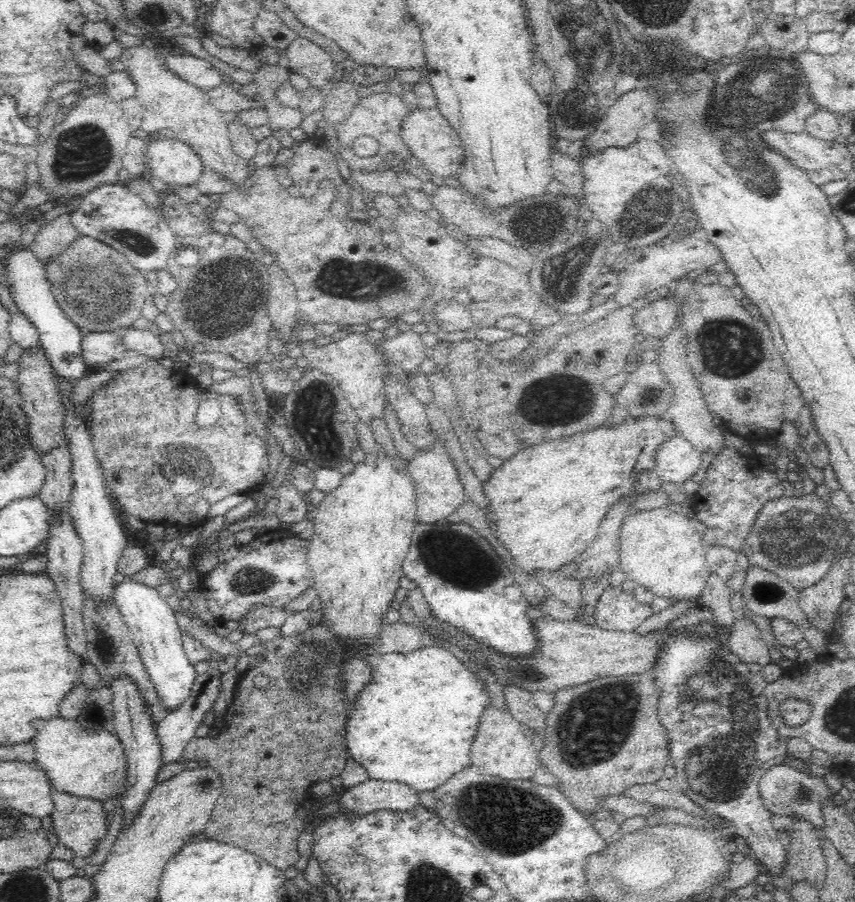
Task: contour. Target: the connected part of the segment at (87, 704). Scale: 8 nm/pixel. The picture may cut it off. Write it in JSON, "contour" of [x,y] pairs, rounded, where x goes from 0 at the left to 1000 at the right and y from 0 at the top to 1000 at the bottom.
{"contour":[[[119,758],[118,763],[104,765],[101,776],[97,776],[90,799],[94,805],[105,809],[132,810],[131,789],[133,789],[131,766]]]}

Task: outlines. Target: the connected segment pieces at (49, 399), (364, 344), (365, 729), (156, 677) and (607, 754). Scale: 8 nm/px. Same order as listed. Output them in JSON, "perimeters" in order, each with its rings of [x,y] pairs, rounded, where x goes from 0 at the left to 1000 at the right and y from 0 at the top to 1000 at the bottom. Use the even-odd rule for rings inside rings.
{"perimeters":[[[[42,384],[37,388],[27,388],[26,398],[21,404],[23,412],[19,417],[19,422],[22,426],[22,447],[32,461],[36,494],[48,507],[49,503],[58,501],[61,497],[76,490],[74,470],[77,451],[69,436],[67,419],[62,415],[63,409],[49,385]]],[[[406,369],[402,375],[377,385],[372,385],[366,378],[359,378],[351,386],[353,395],[359,398],[363,406],[394,421],[400,438],[421,461],[420,466],[433,470],[435,463],[446,465],[448,462],[451,448],[449,419],[454,412],[454,404],[448,392],[440,387],[437,381],[430,379],[426,370]],[[437,435],[442,435],[442,437],[437,437]]],[[[510,714],[489,718],[484,723],[448,725],[444,734],[436,739],[433,756],[418,769],[418,775],[407,786],[404,810],[408,838],[428,853],[435,865],[465,867],[480,871],[489,878],[506,878],[512,871],[520,869],[526,861],[550,849],[550,833],[558,813],[559,802],[564,788],[573,780],[568,766],[564,765],[559,753],[554,751],[553,746],[526,721],[512,717]]],[[[154,640],[137,643],[136,653],[132,654],[132,665],[143,680],[147,694],[152,697],[154,710],[161,720],[168,739],[171,739],[171,747],[175,748],[175,756],[180,757],[180,766],[185,766],[185,775],[189,777],[189,784],[194,784],[196,789],[205,788],[219,775],[219,772],[222,772],[227,753],[232,747],[229,747],[228,738],[222,737],[222,733],[215,725],[214,703],[208,696],[204,676],[194,669],[194,663],[189,662],[184,653],[163,647]]],[[[758,746],[747,748],[710,749],[699,754],[690,755],[685,758],[669,761],[669,763],[657,763],[649,768],[649,779],[639,790],[639,814],[636,814],[635,830],[630,834],[630,845],[635,845],[644,858],[648,858],[654,866],[654,875],[664,888],[678,900],[690,912],[696,911],[692,900],[704,897],[702,889],[711,882],[727,882],[732,874],[744,871],[744,869],[768,869],[777,861],[777,851],[782,839],[782,818],[777,806],[773,805],[768,795],[770,774],[772,764],[766,753]]]]}

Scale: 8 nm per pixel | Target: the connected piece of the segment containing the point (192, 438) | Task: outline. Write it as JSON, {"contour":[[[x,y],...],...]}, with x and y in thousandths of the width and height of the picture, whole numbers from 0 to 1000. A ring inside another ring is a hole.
{"contour":[[[174,398],[160,408],[142,412],[113,431],[104,441],[103,469],[124,539],[133,545],[142,568],[150,573],[159,572],[170,579],[192,582],[198,588],[207,584],[230,588],[248,559],[269,548],[304,543],[317,516],[313,493],[308,492],[297,475],[288,469],[274,440],[249,433],[236,435],[225,417],[211,408],[194,410],[182,398]],[[244,450],[257,456],[257,463],[251,463],[253,467],[241,475],[227,475],[229,453]],[[180,477],[187,477],[185,499],[201,499],[196,494],[208,497],[215,492],[239,501],[248,514],[248,537],[227,548],[222,548],[222,543],[218,543],[218,550],[204,548],[199,532],[206,532],[206,539],[213,534],[206,528],[192,530],[192,524],[187,525],[178,514],[173,514],[173,507],[182,501],[175,483]],[[133,488],[144,488],[146,494],[133,496]]]}

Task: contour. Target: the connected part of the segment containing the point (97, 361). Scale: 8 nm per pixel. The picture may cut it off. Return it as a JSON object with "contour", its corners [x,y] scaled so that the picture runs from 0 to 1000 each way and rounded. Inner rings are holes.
{"contour":[[[138,367],[103,369],[95,384],[98,402],[109,411],[140,398],[150,386],[143,374]]]}

